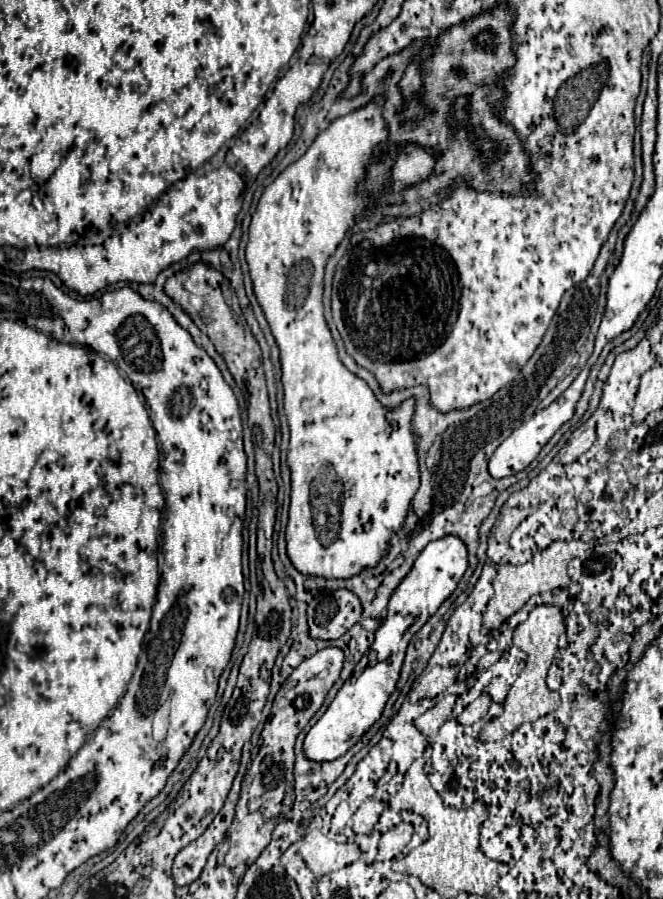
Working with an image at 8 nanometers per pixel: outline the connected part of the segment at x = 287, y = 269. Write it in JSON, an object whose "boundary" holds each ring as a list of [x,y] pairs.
{"boundary":[[[380,97],[364,109],[332,121],[310,149],[264,189],[252,215],[246,245],[246,263],[254,283],[254,295],[280,347],[284,411],[290,425],[288,465],[292,473],[290,519],[286,527],[288,557],[300,573],[326,579],[346,579],[364,567],[374,567],[388,551],[388,539],[400,529],[420,485],[416,445],[410,431],[414,401],[404,401],[398,409],[390,411],[388,417],[388,411],[376,401],[370,387],[340,363],[322,307],[326,261],[356,217],[362,215],[364,201],[356,195],[356,185],[362,179],[364,167],[374,159],[372,153],[386,145],[386,135]]]}

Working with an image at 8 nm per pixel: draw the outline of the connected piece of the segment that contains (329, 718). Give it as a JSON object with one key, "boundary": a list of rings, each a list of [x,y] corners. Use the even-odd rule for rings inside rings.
{"boundary":[[[454,535],[442,537],[424,547],[424,551],[414,561],[410,573],[396,587],[396,593],[392,593],[388,601],[388,615],[376,631],[374,643],[362,655],[352,675],[346,679],[334,701],[328,705],[326,713],[308,731],[304,739],[304,755],[310,761],[324,763],[342,757],[356,741],[360,741],[360,737],[374,725],[374,721],[380,719],[382,709],[396,687],[408,641],[452,595],[466,567],[466,545]]]}

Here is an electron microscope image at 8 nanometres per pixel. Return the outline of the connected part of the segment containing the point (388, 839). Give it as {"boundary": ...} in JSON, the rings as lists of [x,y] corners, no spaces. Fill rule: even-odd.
{"boundary":[[[395,826],[381,836],[377,862],[392,860],[410,842],[414,830]]]}

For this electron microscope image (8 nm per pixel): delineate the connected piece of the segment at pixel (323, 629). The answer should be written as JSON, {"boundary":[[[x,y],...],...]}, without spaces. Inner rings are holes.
{"boundary":[[[322,591],[308,603],[310,637],[338,639],[360,619],[360,613],[360,599],[352,591]]]}

